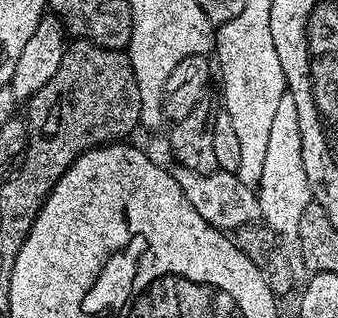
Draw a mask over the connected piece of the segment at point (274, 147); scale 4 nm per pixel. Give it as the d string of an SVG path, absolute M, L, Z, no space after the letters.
M290 92L283 94L277 103L277 113L269 135L269 148L265 155L265 169L261 172L257 193L262 221L272 232L278 234L284 243L294 243L297 239L297 223L301 220L301 212L305 212L305 204L312 202L313 191L305 176L297 104Z

